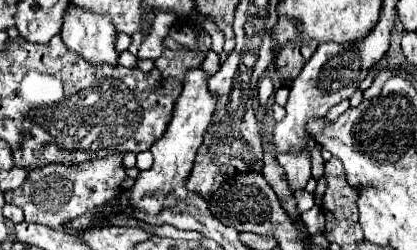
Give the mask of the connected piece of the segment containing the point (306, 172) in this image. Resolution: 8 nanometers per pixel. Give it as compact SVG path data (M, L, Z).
M305 150L299 156L293 154L279 154L277 156L279 164L285 168L287 172L287 180L291 184L291 188L305 188L307 180L311 178L311 160L309 160L309 152Z

